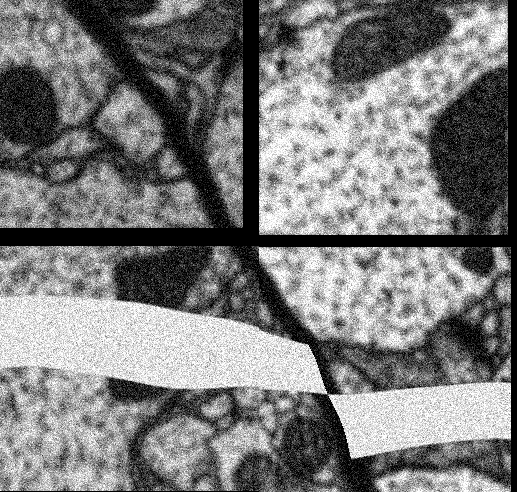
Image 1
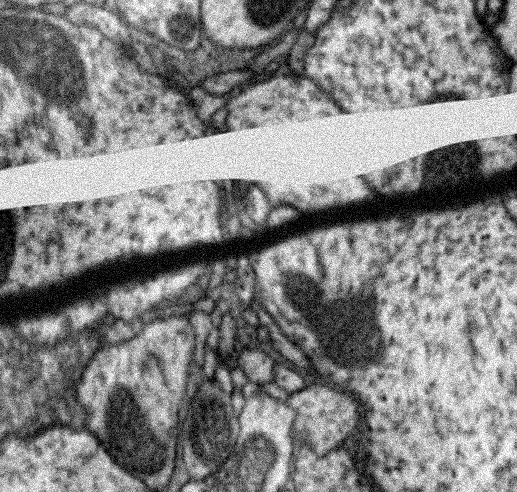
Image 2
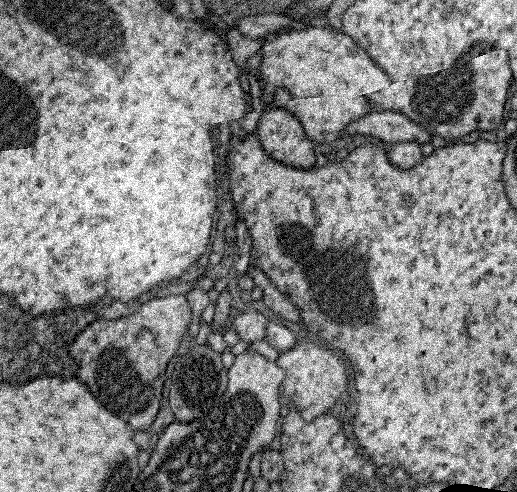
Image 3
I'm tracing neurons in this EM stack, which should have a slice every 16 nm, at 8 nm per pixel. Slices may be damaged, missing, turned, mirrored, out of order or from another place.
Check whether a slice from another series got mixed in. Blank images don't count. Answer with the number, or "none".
none

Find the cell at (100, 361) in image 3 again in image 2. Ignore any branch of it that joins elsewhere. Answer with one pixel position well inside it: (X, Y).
(133, 409)

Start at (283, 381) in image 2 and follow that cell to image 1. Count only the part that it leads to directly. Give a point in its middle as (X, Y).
(221, 405)

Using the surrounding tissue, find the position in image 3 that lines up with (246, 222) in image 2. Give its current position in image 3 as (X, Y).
(236, 132)

